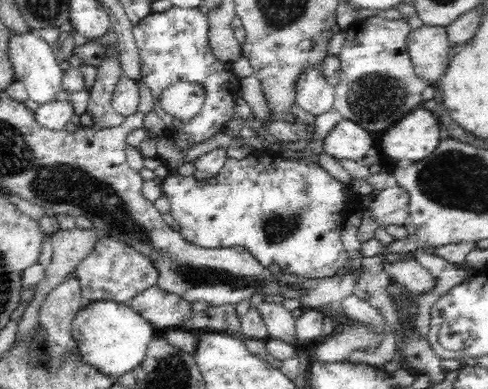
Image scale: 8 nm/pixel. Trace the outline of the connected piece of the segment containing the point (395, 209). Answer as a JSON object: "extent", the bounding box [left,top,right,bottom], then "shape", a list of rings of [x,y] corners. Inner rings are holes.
{"extent":[368,183,411,227],"shape":[[[396,183],[394,187],[387,187],[377,192],[376,198],[368,202],[368,207],[381,227],[403,226],[410,218],[409,201],[411,194]]]}

